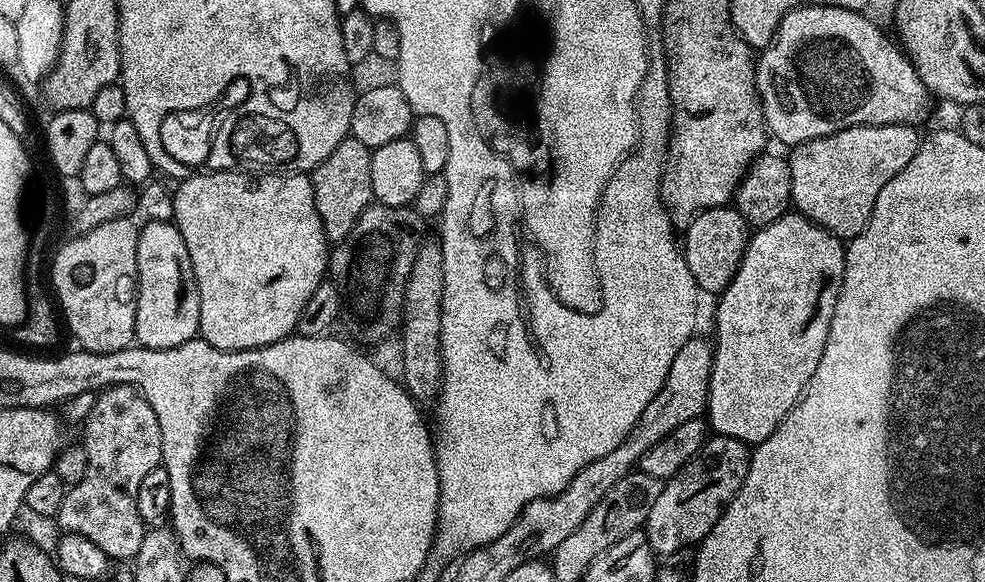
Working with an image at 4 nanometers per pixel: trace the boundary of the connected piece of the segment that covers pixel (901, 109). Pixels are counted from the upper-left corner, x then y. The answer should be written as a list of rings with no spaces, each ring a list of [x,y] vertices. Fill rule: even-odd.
[[[827,2],[809,8],[797,6],[778,26],[771,44],[756,60],[756,94],[764,115],[764,127],[776,140],[787,146],[804,144],[814,138],[834,134],[859,124],[910,124],[920,126],[929,119],[934,104],[928,87],[920,80],[916,67],[895,43],[891,44],[876,29],[863,11],[835,8]]]

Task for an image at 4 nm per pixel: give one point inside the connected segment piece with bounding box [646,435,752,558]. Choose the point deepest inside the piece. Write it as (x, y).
(690, 503)

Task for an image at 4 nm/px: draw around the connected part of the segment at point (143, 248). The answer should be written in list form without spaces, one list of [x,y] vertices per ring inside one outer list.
[[[149,220],[136,233],[136,340],[146,348],[173,348],[193,339],[200,331],[200,295],[190,266],[190,250],[172,220]]]

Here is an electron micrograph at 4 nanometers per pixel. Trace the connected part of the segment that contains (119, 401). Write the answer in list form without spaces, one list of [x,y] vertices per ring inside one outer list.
[[[113,384],[97,395],[82,428],[86,474],[82,482],[65,491],[55,523],[60,523],[64,532],[90,538],[113,561],[131,561],[138,554],[146,531],[144,519],[138,514],[138,486],[142,486],[142,478],[150,470],[161,467],[164,458],[158,414],[154,414],[150,402],[137,388]]]

